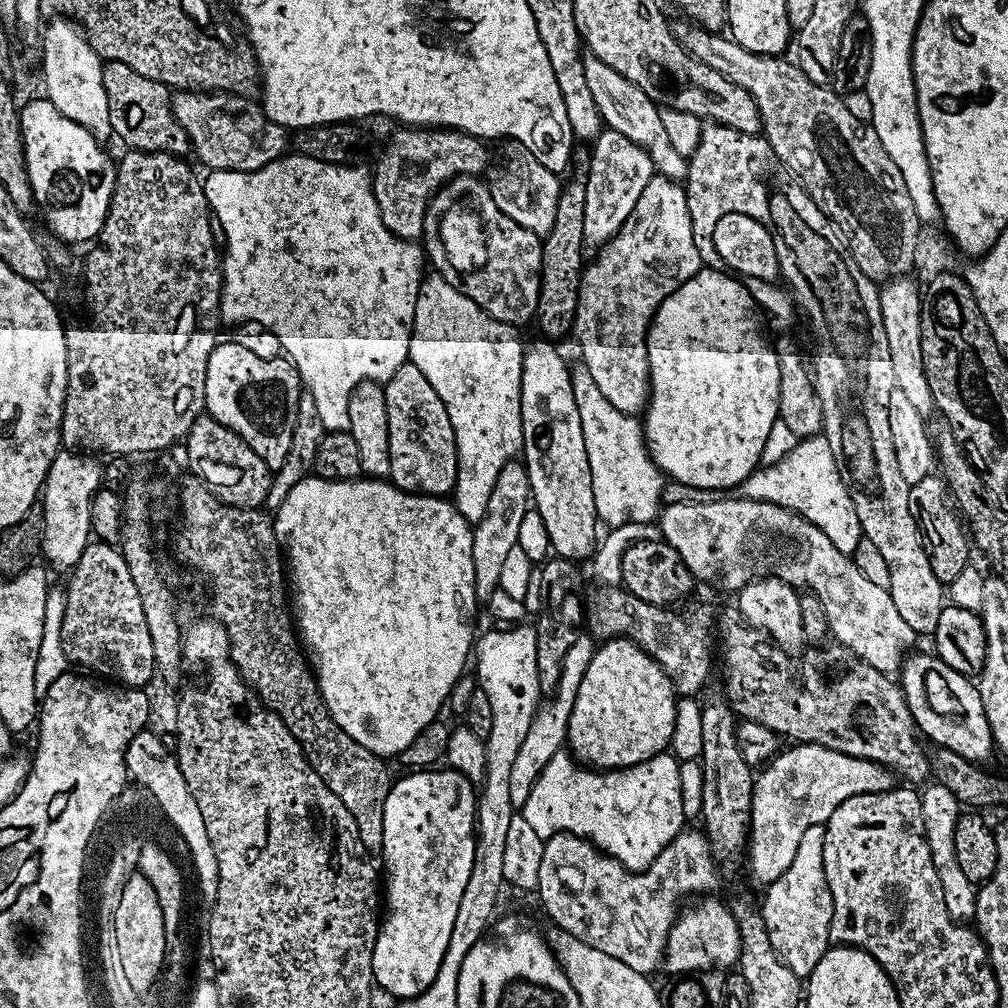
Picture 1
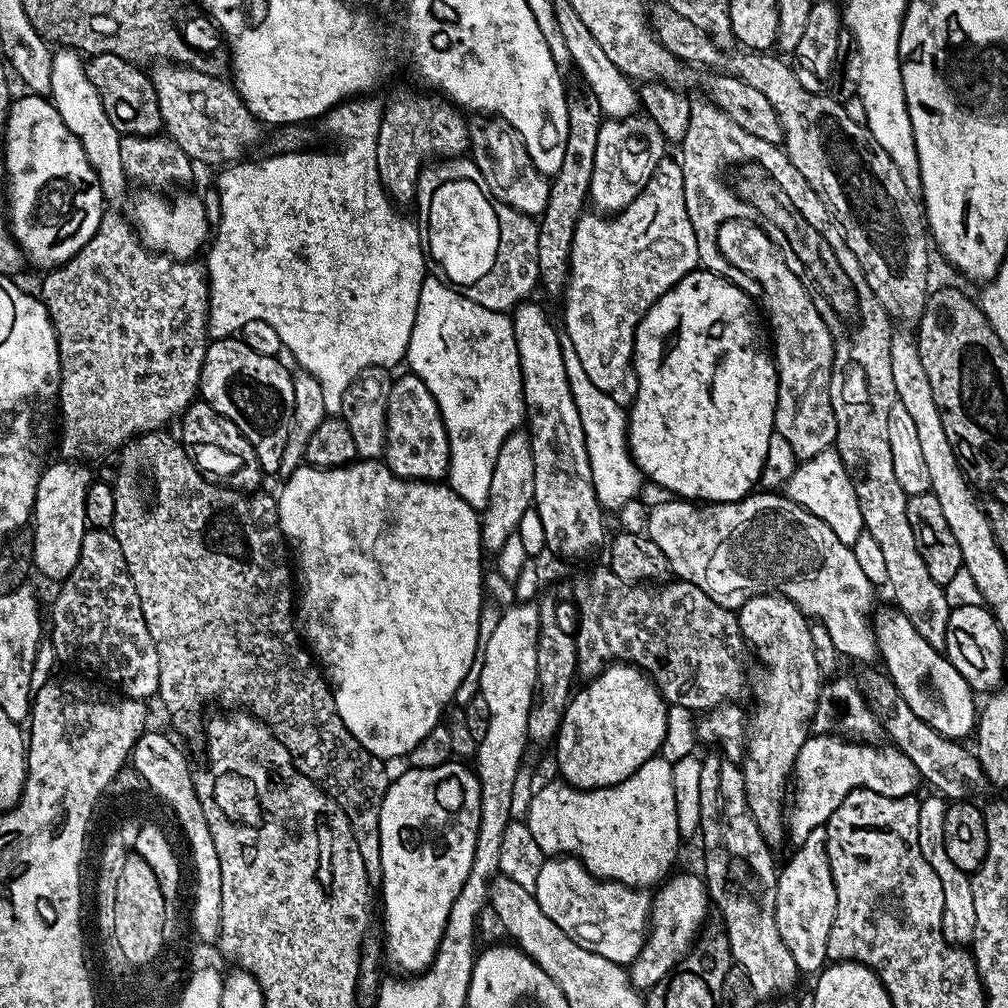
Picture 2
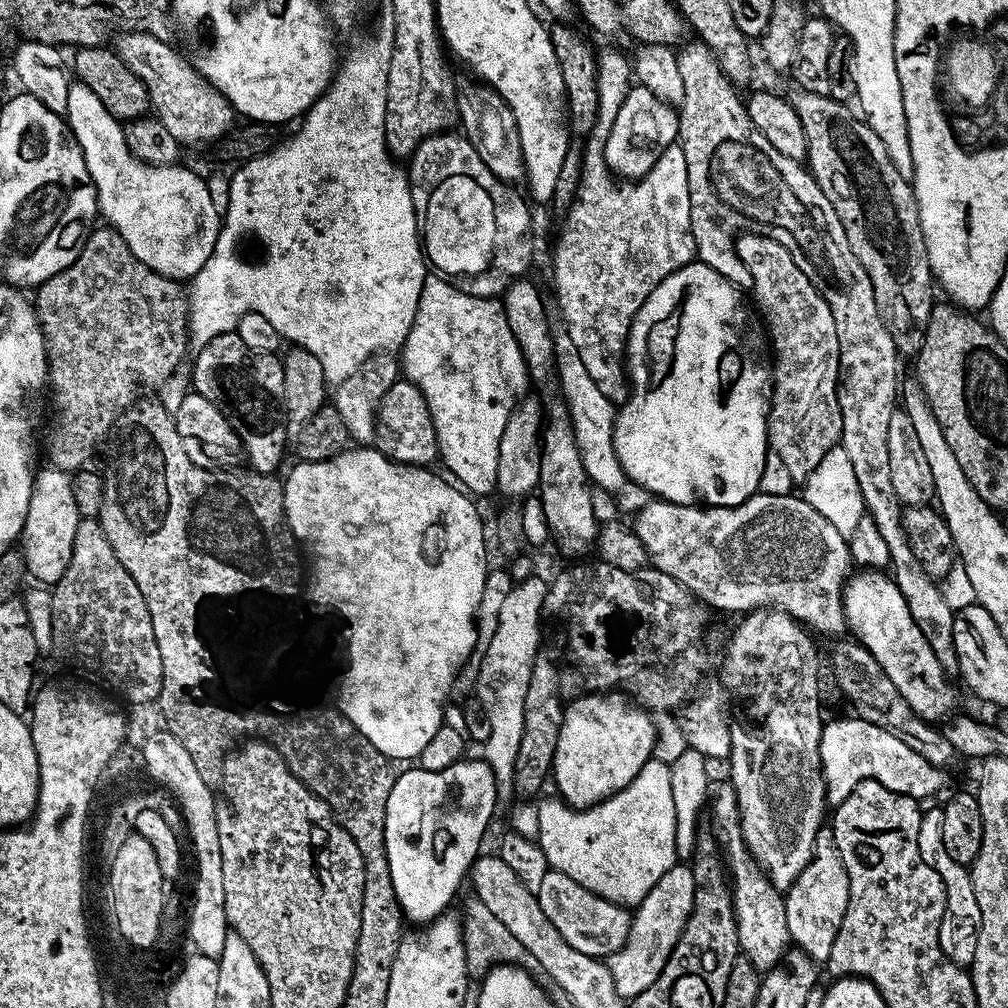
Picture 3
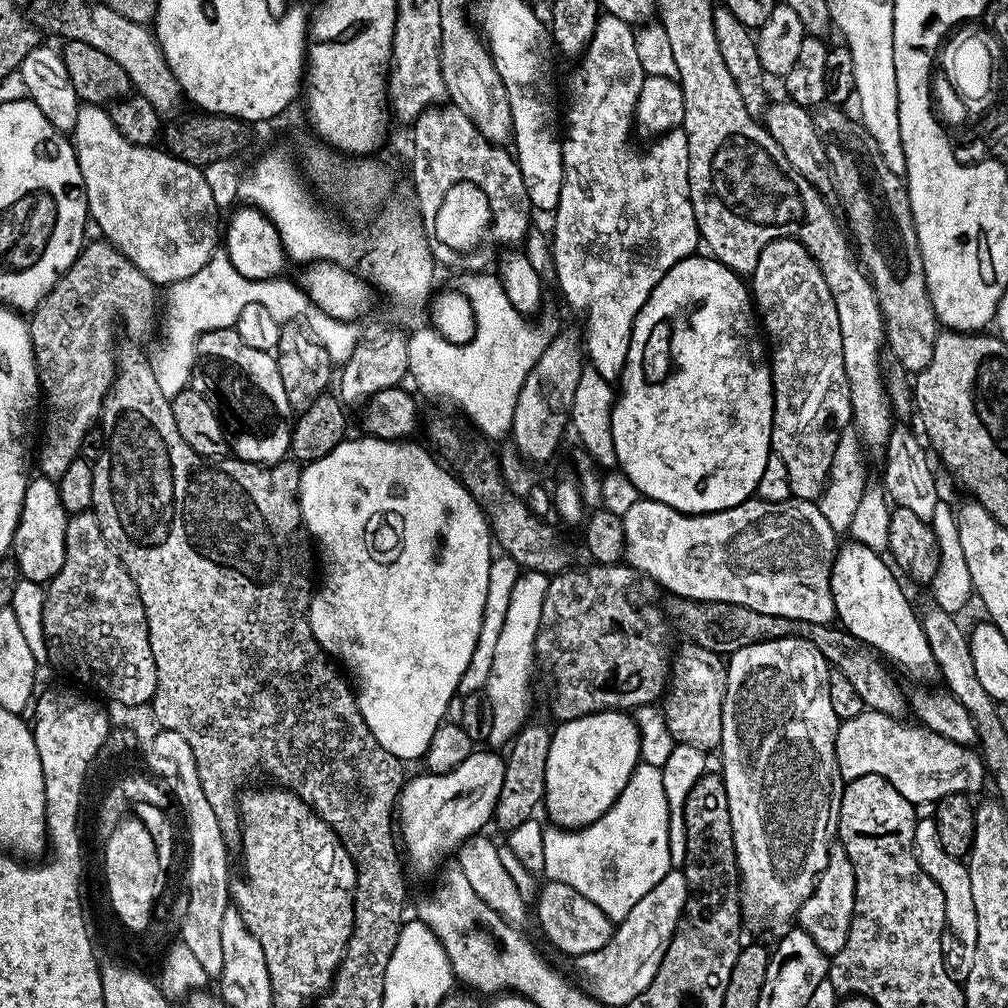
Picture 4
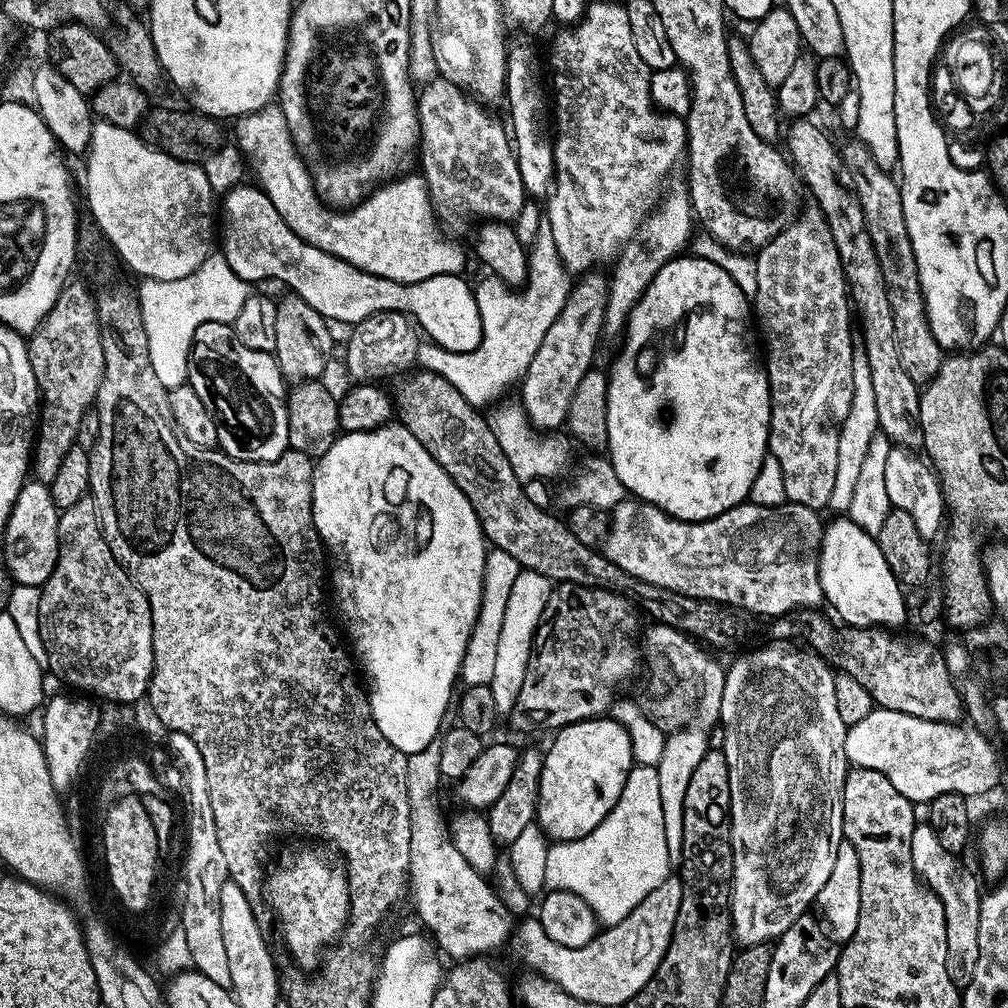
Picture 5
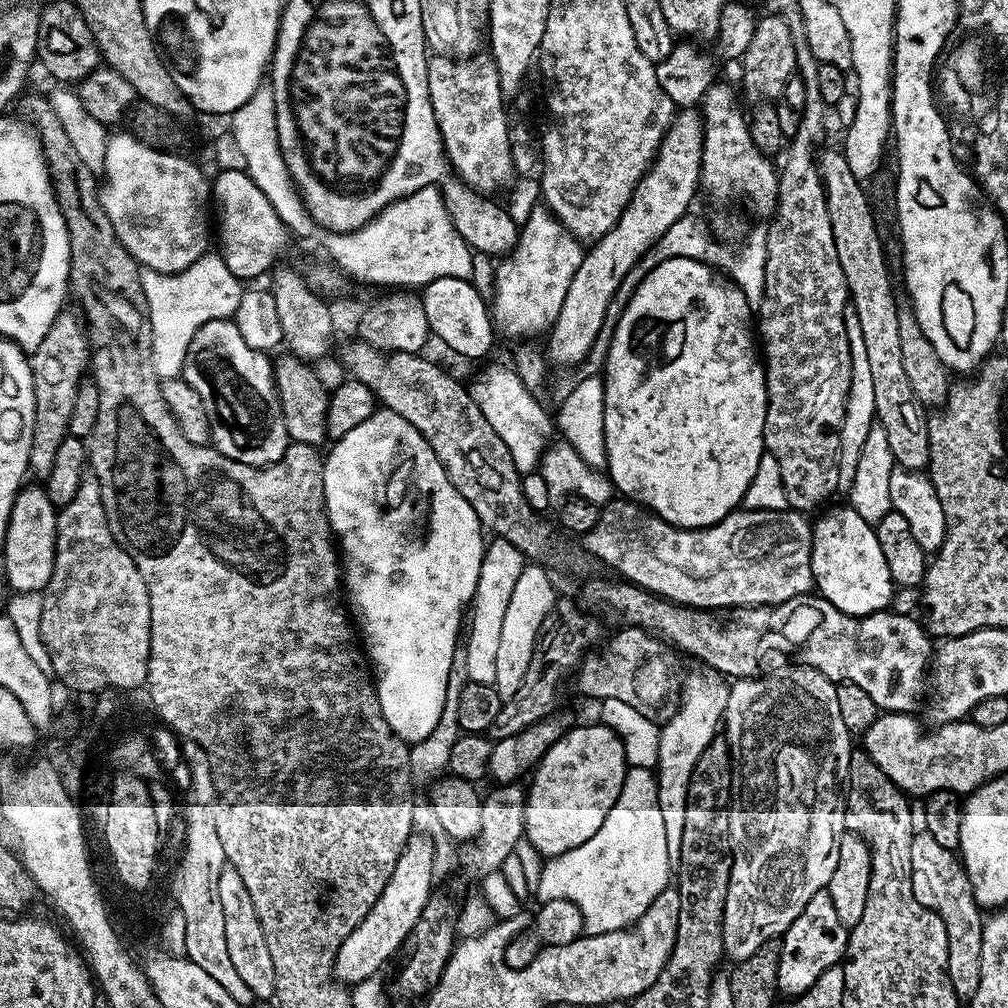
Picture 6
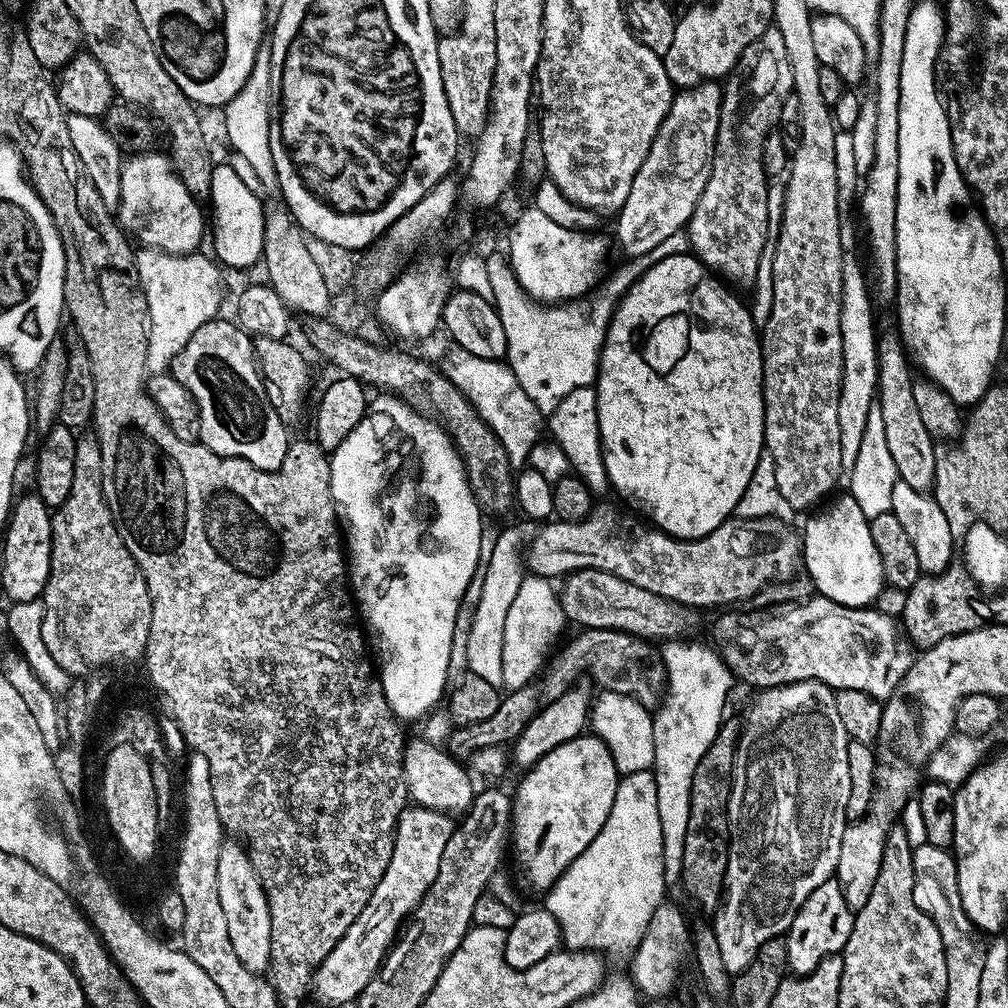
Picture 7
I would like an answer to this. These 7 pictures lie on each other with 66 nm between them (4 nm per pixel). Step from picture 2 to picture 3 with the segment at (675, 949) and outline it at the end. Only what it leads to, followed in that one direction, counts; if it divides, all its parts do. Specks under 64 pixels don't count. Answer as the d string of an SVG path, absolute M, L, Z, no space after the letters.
M677 862L670 870L666 870L666 874L662 874L662 878L658 878L658 882L654 882L654 890L650 890L650 894L646 894L646 898L635 905L626 942L606 960L614 978L616 993L622 998L642 994L642 990L654 983L658 974L662 974L662 966L666 966L682 934L686 918L692 913L695 885L691 867L687 863Z

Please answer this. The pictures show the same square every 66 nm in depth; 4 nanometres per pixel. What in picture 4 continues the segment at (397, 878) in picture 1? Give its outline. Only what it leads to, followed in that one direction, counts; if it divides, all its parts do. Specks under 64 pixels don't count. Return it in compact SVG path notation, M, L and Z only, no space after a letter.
M473 750L456 769L448 773L438 773L436 775L423 774L407 781L404 787L400 789L400 798L398 801L398 836L402 841L402 852L412 863L413 868L418 872L432 872L439 866L440 860L444 860L453 855L459 849L460 845L474 835L483 826L484 823L493 819L498 794L502 794L502 780L506 774L505 757L496 753L499 751L488 750L492 752L479 752Z

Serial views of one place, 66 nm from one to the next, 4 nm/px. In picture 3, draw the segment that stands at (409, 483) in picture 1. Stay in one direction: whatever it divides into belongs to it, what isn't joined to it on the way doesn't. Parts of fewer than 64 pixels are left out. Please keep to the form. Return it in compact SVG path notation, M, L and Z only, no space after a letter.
M397 378L394 386L390 386L390 390L386 390L386 394L380 400L380 409L376 411L374 444L385 456L400 464L432 466L437 463L440 443L436 437L430 406L426 402L424 392L407 378Z

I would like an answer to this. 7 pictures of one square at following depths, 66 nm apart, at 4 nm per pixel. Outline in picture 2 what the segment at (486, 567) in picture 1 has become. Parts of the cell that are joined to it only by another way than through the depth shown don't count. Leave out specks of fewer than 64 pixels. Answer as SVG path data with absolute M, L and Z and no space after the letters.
M527 431L512 432L502 442L502 450L498 450L498 462L494 462L494 474L490 477L490 494L486 498L486 506L480 516L480 542L485 553L497 554L506 543L506 538L516 532L516 527L522 522L522 514L533 507L534 494L534 459L531 454L531 438Z

